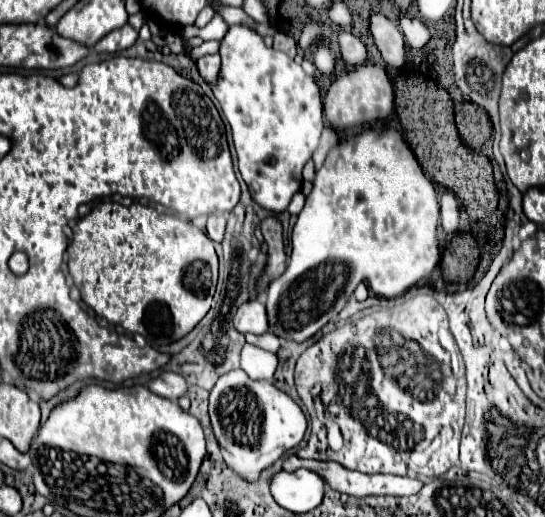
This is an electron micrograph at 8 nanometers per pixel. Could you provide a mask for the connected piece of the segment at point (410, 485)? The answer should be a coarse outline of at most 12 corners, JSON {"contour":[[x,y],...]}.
{"contour":[[290,455],[284,471],[302,467],[354,497],[414,495],[416,477],[366,475],[336,461]]}

